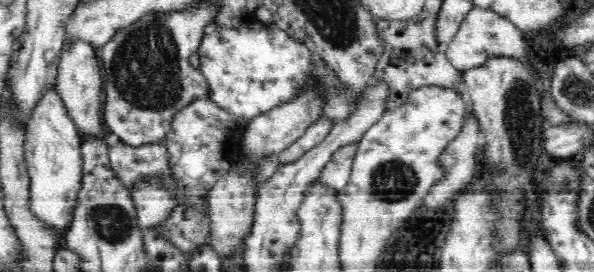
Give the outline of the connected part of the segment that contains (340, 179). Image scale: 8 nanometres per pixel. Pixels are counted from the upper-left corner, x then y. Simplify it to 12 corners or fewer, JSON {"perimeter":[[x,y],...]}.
{"perimeter":[[359,142],[341,147],[319,175],[319,185],[340,193],[350,181]]}

